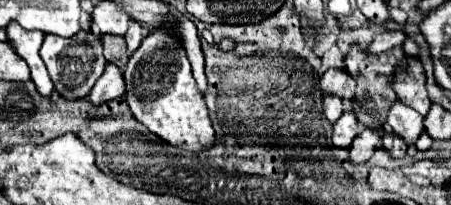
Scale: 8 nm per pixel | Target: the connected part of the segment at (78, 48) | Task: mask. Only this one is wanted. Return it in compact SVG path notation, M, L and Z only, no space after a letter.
M80 29L74 39L72 37L64 39L64 37L46 33L40 49L40 57L46 63L46 69L54 81L56 91L66 99L86 97L106 67L106 59L102 55L102 39L96 37L90 29Z

